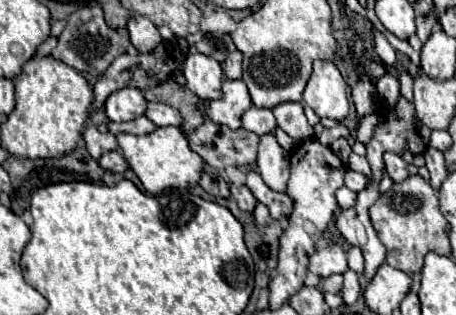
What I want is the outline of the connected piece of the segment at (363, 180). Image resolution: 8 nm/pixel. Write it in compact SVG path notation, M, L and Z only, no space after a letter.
M347 171L347 175L345 175L345 185L351 189L351 191L355 191L355 193L359 193L359 191L363 191L365 187L367 187L367 177L365 175L361 175L361 173L357 173L357 171Z

